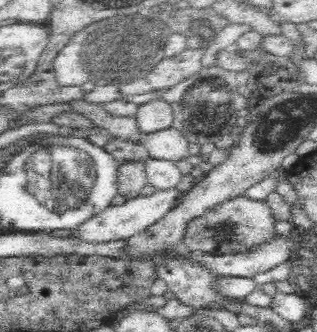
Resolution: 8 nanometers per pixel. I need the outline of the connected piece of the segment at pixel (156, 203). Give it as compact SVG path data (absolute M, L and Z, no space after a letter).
M172 188L172 190L158 190L149 196L138 195L136 198L128 199L123 204L112 205L104 212L89 218L86 222L80 224L77 229L74 229L72 236L86 242L127 240L162 218L170 209L176 206L181 196L182 194L177 188Z

